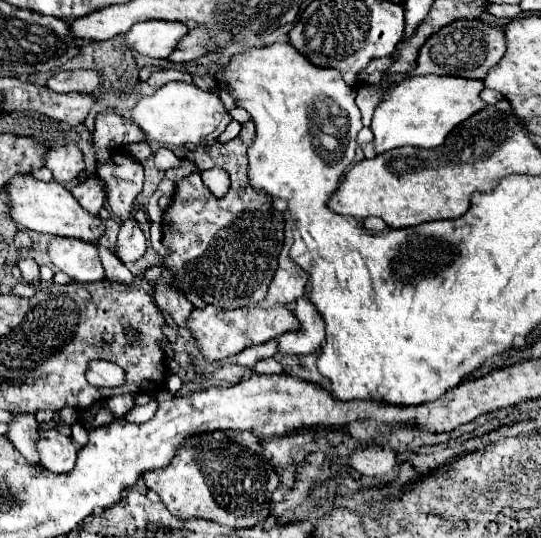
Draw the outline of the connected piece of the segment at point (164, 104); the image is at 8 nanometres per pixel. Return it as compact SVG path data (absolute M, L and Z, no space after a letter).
M168 83L154 95L142 97L132 109L134 123L160 145L208 145L220 137L232 121L220 97L212 91L202 91L194 83Z

